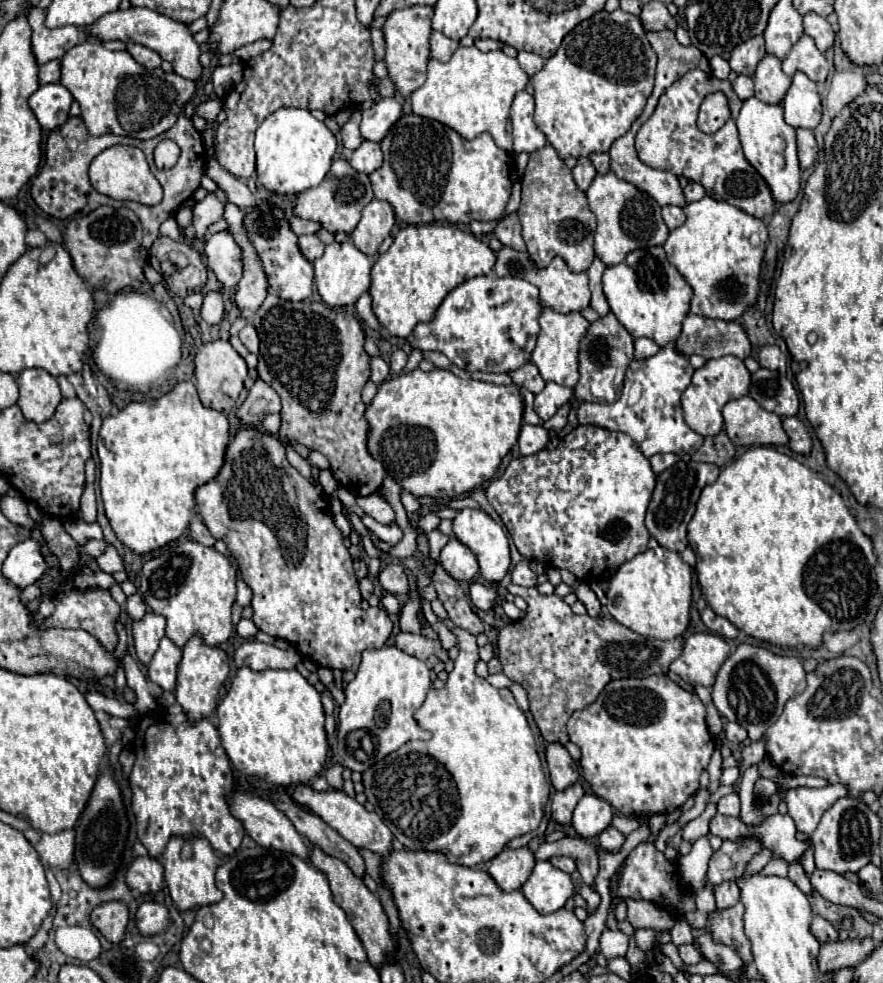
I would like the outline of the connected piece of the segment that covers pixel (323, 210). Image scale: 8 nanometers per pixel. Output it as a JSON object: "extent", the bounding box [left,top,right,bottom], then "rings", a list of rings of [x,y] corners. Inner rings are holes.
{"extent":[292,159,374,233],"rings":[[[336,159],[330,167],[330,173],[326,173],[324,181],[318,187],[306,189],[298,195],[296,207],[292,211],[298,217],[318,221],[330,233],[338,233],[338,231],[352,233],[352,229],[360,221],[360,213],[362,213],[364,205],[368,205],[372,201],[372,197],[374,197],[374,193],[372,193],[368,175],[358,173],[346,159]]]}

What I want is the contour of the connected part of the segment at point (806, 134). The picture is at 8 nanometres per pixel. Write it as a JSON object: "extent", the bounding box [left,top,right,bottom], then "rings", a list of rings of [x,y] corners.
{"extent":[798,129,818,169],"rings":[[[798,129],[798,159],[800,159],[800,169],[808,169],[818,153],[814,133],[810,129]]]}

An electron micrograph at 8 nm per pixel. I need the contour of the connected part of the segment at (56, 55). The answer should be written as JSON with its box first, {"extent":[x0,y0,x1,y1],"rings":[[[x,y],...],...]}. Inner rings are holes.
{"extent":[28,7,80,65],"rings":[[[40,7],[30,9],[28,23],[32,27],[32,51],[40,65],[52,59],[62,59],[66,51],[80,43],[80,31],[74,25],[48,29],[44,25],[44,11]]]}

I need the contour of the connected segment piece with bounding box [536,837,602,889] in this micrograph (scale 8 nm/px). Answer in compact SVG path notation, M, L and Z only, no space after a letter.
M564 837L554 843L542 843L536 851L538 861L548 861L554 855L566 855L576 861L582 881L594 889L594 879L598 875L598 857L602 847L594 845L584 837Z

